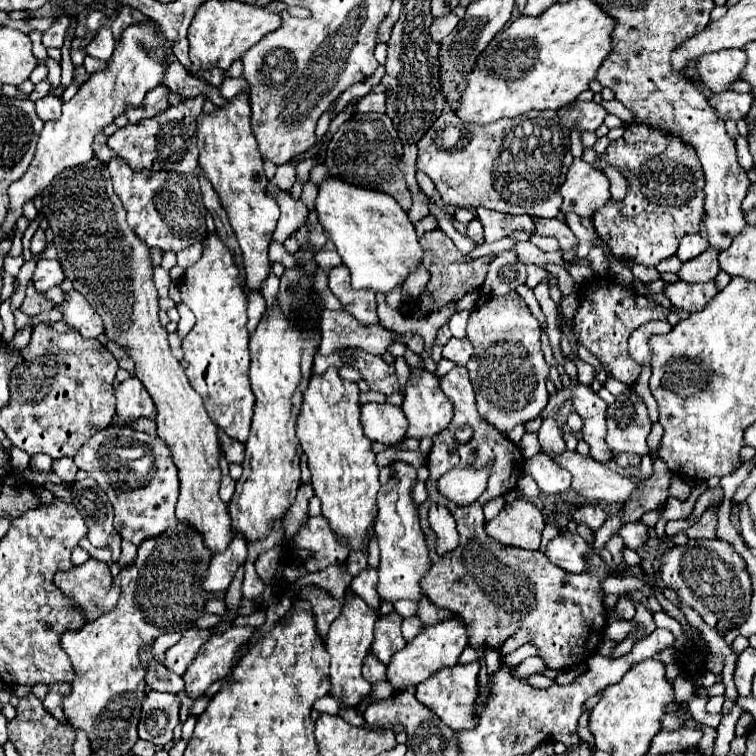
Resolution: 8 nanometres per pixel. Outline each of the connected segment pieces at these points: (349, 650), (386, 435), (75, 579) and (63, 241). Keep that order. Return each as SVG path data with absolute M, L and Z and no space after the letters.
M350 588L346 590L346 604L340 612L340 616L332 622L328 636L326 636L326 650L330 654L330 696L338 700L338 704L342 708L356 708L362 698L366 698L370 694L370 682L366 682L362 678L362 662L364 656L368 654L372 640L374 640L374 624L378 620L378 614L366 604L362 602L362 598L358 598Z
M366 404L362 406L364 434L372 442L382 442L392 448L406 440L406 418L400 406L392 404Z
M96 558L58 572L54 584L72 600L74 608L84 614L84 622L94 622L110 612L120 598L120 588L112 584L108 566Z
M92 158L84 166L76 166L72 170L64 170L62 174L58 174L58 178L54 178L50 188L42 194L42 204L44 204L44 216L52 232L56 234L54 246L58 250L58 260L62 262L66 278L72 280L74 290L80 292L90 302L90 306L100 314L106 326L108 340L124 348L128 356L134 360L134 376L144 384L144 388L154 400L154 406L158 410L156 414L158 436L166 442L180 478L180 500L176 506L178 522L188 524L198 532L202 532L206 548L212 550L212 554L224 552L234 534L230 534L230 514L226 514L226 504L218 496L220 444L216 436L216 424L210 420L200 394L196 394L194 388L190 386L184 368L172 356L168 346L168 332L158 322L158 294L152 282L154 264L150 260L150 248L128 226L126 210L112 190L110 172L96 158Z

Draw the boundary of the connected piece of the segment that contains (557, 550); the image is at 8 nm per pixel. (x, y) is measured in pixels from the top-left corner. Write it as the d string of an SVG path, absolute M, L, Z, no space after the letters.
M564 532L548 542L544 554L550 558L550 562L554 562L566 572L584 572L588 568L588 560L586 560L588 552L590 546L580 534Z

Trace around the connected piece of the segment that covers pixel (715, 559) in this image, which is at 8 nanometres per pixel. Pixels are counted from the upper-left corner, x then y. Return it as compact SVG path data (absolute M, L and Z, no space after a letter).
M688 540L684 546L674 546L670 550L664 552L662 556L662 566L660 566L660 578L664 582L664 586L672 588L680 600L694 608L702 620L708 626L714 628L738 628L746 616L748 616L748 606L750 606L750 598L752 598L752 584L750 584L750 574L746 572L746 562L734 552L734 548L724 542L724 540Z

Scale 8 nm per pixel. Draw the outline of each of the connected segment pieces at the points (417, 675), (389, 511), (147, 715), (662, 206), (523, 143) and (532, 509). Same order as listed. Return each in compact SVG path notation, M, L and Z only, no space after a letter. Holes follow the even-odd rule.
M446 620L436 626L426 626L422 630L422 634L418 634L412 642L408 642L408 646L404 650L396 652L390 660L390 664L386 666L386 678L392 686L392 694L404 692L410 684L416 686L416 684L424 682L426 678L430 678L432 674L436 674L442 668L456 666L458 656L462 654L462 650L466 646L468 646L468 634L458 620Z
M392 462L380 470L380 492L378 492L378 518L374 532L380 546L380 568L378 568L378 594L382 600L420 600L420 578L430 570L430 558L426 538L418 524L418 506L412 500L412 478L416 470L406 462Z
M148 692L142 706L142 720L138 734L156 746L164 746L172 740L174 728L180 716L180 700L170 692Z
M628 126L620 140L610 142L600 164L618 168L626 182L628 192L624 200L610 200L594 212L592 224L600 240L614 256L632 258L636 264L654 268L662 258L676 252L678 242L686 234L700 230L704 218L704 176L698 156L690 144L668 134L658 134L650 126Z
M444 112L432 128L418 142L418 168L424 170L434 182L436 190L442 196L446 206L456 208L490 208L496 212L510 214L530 214L542 218L554 218L560 212L562 198L558 190L564 182L566 170L572 164L570 154L570 130L560 122L556 112L530 112L522 114L522 118L504 118L486 126L468 124L456 118L454 112ZM504 134L506 134L506 164L502 160L504 154Z
M518 498L512 504L506 504L496 518L488 520L484 530L490 538L504 546L538 550L544 518L534 504Z

